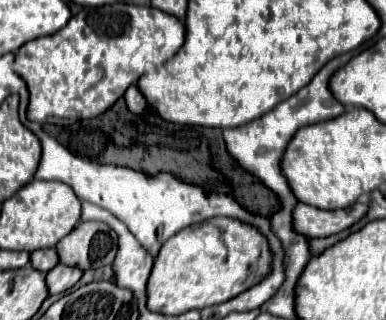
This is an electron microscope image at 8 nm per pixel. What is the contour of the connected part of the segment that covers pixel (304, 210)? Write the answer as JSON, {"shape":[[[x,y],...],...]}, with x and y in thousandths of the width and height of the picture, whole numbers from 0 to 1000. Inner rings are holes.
{"shape":[[[777,631],[762,650],[762,713],[803,744],[860,738],[938,688],[948,663],[953,663],[948,631],[922,631],[886,656],[824,656],[819,644]]]}

